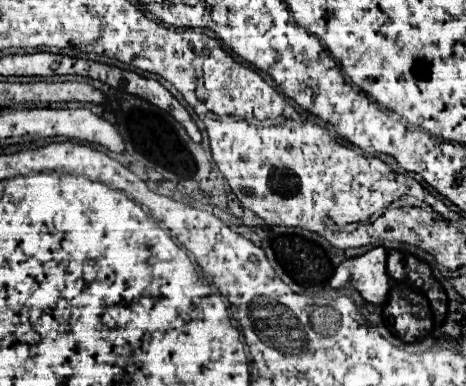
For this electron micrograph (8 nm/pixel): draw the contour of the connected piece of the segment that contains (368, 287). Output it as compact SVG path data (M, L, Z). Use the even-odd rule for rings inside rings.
M378 246L366 252L364 256L346 260L336 268L330 286L344 288L346 284L352 284L366 302L380 306L386 302L390 292L386 258L388 258L386 248Z

